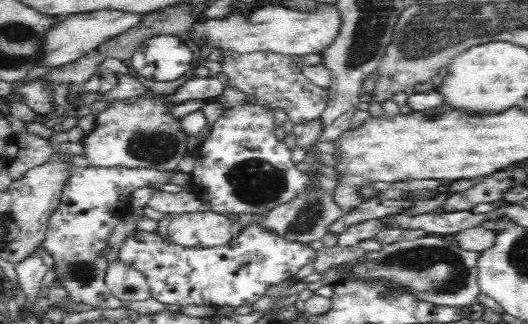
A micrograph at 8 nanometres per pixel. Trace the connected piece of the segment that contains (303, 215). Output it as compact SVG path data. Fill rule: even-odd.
M315 144L315 146L311 146L306 151L306 157L304 158L304 161L309 164L309 168L306 171L311 183L309 190L297 193L295 198L290 202L281 204L277 208L273 208L273 210L267 212L267 214L264 214L264 219L261 223L265 227L269 227L271 231L275 231L279 236L307 244L314 240L321 240L326 234L326 228L345 213L335 203L333 194L325 190L321 186L321 182L319 182L319 178L323 174L321 172L321 166L325 166L325 164L317 156L319 156L319 150L317 150L317 144Z

